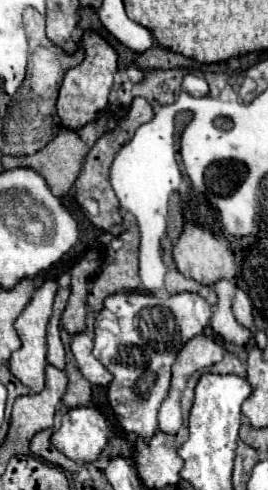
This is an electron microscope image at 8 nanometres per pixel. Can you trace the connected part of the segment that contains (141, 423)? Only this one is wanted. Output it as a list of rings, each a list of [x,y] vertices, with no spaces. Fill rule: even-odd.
[[[117,293],[105,299],[103,311],[95,319],[95,349],[93,355],[111,371],[113,381],[109,385],[107,397],[113,411],[119,417],[119,423],[125,431],[139,433],[143,439],[151,439],[157,431],[157,411],[161,403],[167,399],[169,381],[171,381],[171,365],[181,351],[181,347],[195,335],[203,333],[211,319],[209,303],[195,293],[175,293],[167,299],[157,295],[143,295],[143,293]]]

